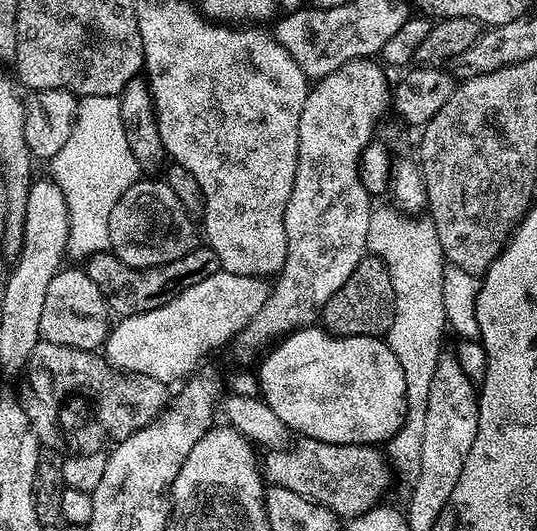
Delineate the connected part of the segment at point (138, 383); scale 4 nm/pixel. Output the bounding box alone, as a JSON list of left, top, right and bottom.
[27,337,171,441]

